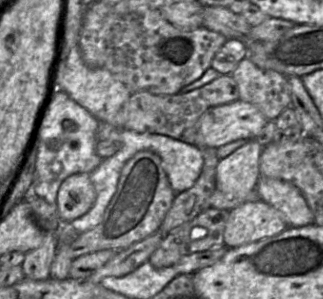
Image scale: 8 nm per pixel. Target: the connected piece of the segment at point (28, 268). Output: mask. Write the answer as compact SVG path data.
M45 232L41 246L25 253L22 268L26 279L43 281L50 278L50 269L58 245L59 241L55 233Z

